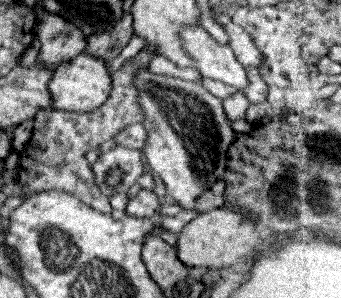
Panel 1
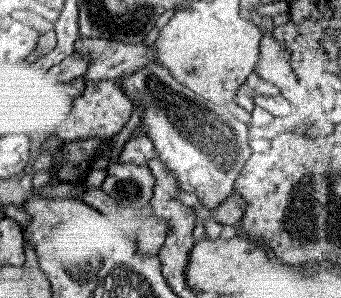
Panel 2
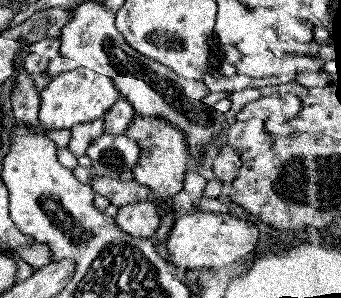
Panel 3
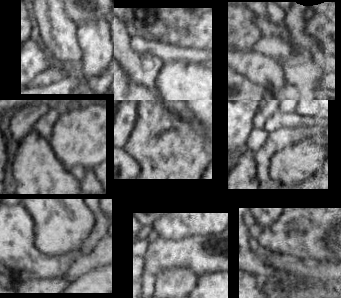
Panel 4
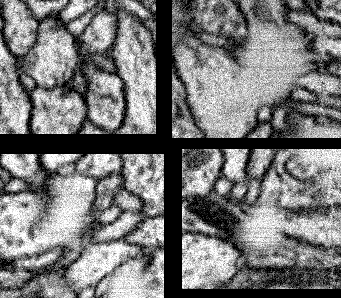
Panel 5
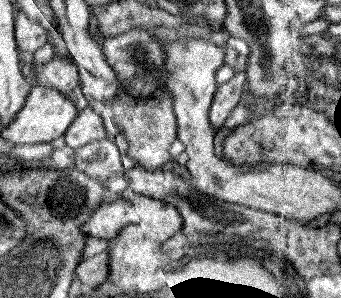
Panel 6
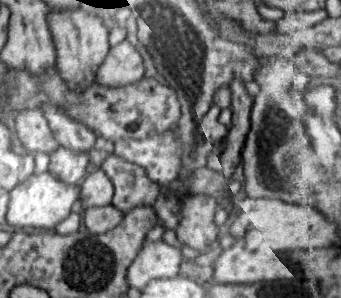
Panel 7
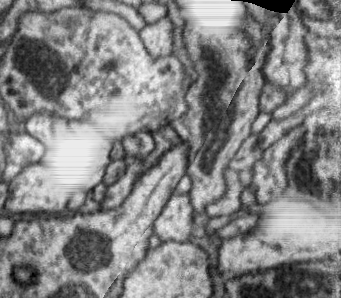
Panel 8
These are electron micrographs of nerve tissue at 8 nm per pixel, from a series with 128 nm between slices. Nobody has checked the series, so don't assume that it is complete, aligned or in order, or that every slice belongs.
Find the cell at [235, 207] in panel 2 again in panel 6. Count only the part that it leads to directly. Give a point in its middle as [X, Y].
[227, 96]

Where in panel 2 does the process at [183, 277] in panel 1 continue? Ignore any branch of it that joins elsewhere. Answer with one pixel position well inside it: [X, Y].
[175, 253]

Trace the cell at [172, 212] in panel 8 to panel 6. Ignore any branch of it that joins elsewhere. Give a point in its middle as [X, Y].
[107, 223]

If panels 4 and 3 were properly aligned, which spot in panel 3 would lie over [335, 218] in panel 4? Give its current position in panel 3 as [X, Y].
[301, 162]

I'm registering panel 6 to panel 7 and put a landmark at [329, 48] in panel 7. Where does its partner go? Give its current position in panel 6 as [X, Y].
[331, 15]

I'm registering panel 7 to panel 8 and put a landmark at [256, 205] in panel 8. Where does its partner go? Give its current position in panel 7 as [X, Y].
[238, 231]

